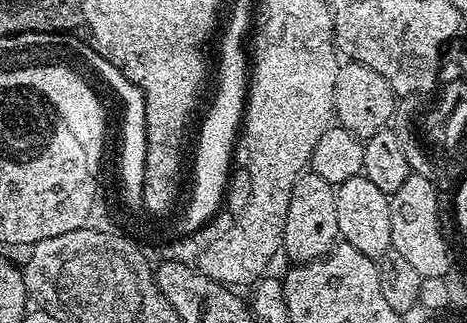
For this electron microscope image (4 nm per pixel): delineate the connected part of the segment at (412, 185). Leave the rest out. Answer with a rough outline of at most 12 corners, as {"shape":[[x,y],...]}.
{"shape":[[410,172],[389,197],[391,248],[445,277],[449,245],[434,178]]}

